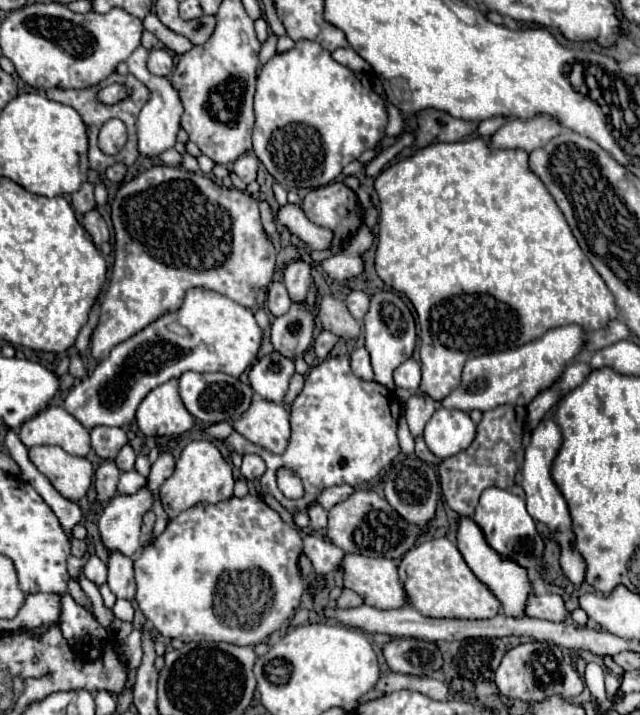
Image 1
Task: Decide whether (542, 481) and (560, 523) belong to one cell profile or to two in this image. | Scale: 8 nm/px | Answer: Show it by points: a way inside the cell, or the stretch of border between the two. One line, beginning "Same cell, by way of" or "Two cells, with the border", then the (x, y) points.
Same cell, by way of (560, 503), (561, 517)

